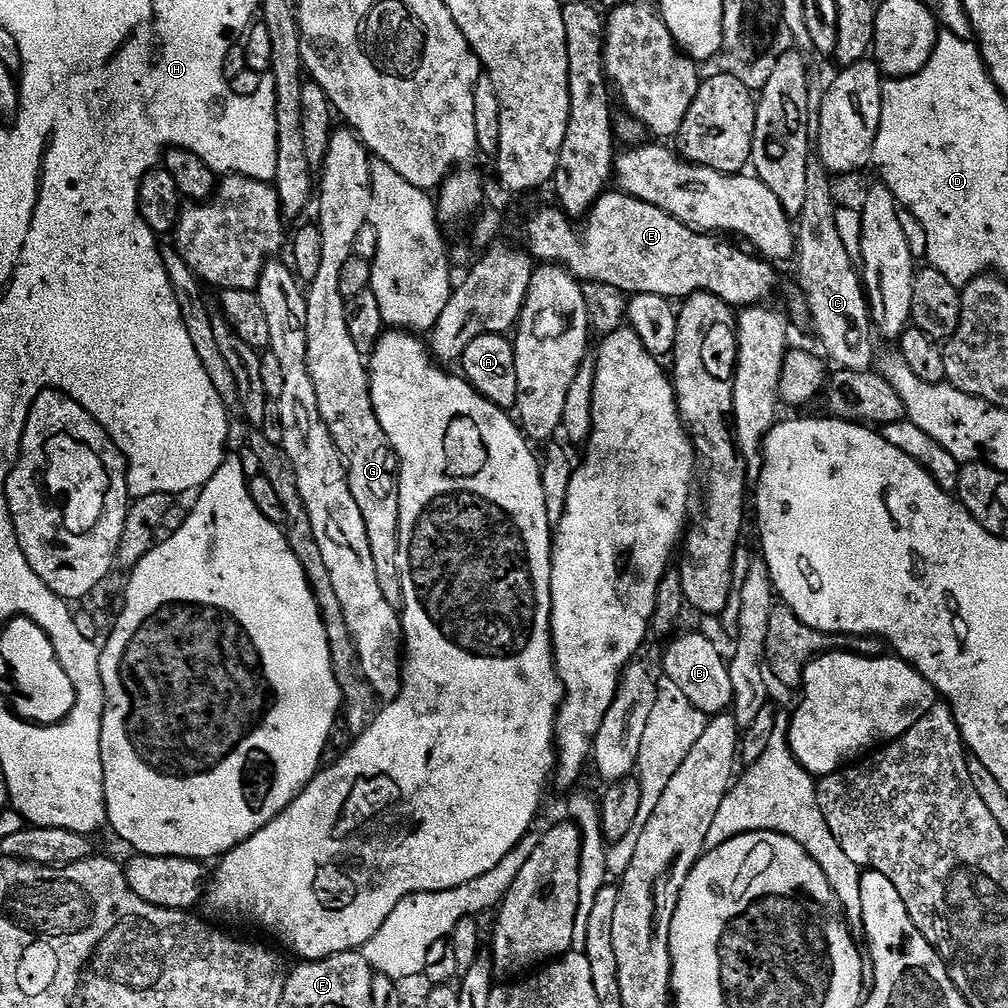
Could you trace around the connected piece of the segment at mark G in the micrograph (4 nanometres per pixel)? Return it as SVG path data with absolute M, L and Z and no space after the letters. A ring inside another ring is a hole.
M347 126L335 129L330 138L330 146L326 151L323 167L318 172L318 204L320 200L320 220L318 227L322 234L322 263L318 275L307 285L306 295L306 344L308 369L310 378L314 378L314 394L318 394L318 410L322 410L322 418L344 455L344 463L348 465L348 481L350 494L354 494L354 502L358 502L358 510L362 510L362 522L366 522L366 538L370 538L370 554L374 554L374 571L378 573L378 586L386 602L397 610L404 607L404 591L402 590L402 570L398 570L398 546L400 545L400 460L392 444L386 438L386 430L382 430L382 422L378 422L378 414L374 414L372 405L372 386L370 368L366 358L358 354L354 342L350 339L350 329L346 326L346 306L348 301L342 294L342 266L350 262L354 254L354 238L358 238L358 230L366 226L370 214L370 198L372 197L372 162L373 157L360 137Z

